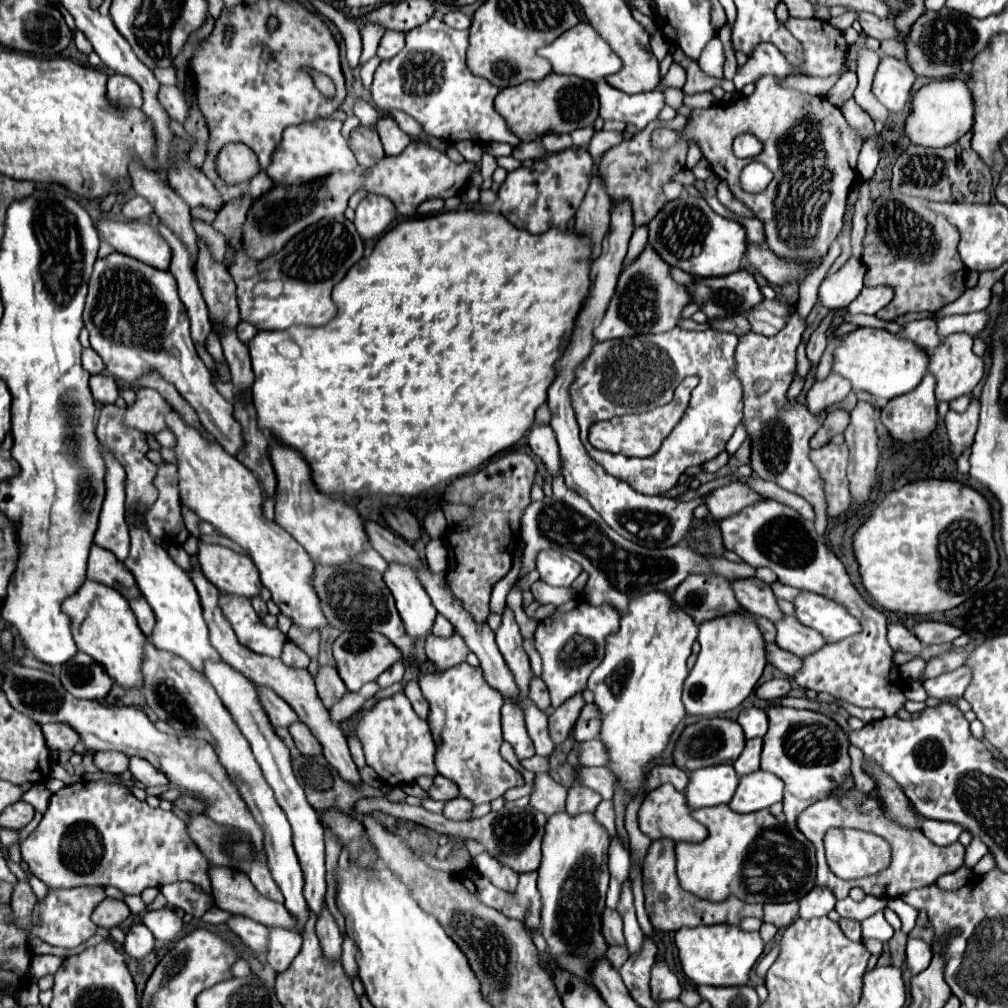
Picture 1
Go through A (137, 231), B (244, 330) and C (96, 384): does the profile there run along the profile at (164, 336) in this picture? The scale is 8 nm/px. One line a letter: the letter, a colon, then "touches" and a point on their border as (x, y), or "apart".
A: touches (141, 260)
B: apart
C: touches (113, 376)

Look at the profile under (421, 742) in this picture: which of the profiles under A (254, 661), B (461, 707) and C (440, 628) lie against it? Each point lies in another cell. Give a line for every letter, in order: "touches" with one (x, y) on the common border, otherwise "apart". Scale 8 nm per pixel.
A: touches (342, 731)
B: touches (436, 745)
C: apart

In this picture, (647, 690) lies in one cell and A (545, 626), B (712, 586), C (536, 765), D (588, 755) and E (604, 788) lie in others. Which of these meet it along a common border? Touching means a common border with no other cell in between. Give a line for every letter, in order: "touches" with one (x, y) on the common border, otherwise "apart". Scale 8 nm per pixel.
A: touches (604, 650)
B: touches (682, 610)
C: apart
D: touches (605, 749)
E: touches (612, 774)

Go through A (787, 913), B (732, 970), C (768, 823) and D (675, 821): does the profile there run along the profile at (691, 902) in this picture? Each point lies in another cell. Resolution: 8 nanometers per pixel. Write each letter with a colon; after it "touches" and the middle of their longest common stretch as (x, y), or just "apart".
A: touches (763, 911)
B: touches (707, 924)
C: touches (705, 898)
D: touches (664, 837)

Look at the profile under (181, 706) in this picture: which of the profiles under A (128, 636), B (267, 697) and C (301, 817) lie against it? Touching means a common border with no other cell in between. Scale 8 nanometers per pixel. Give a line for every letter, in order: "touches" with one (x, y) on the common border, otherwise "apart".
A: touches (142, 664)
B: apart
C: touches (265, 780)

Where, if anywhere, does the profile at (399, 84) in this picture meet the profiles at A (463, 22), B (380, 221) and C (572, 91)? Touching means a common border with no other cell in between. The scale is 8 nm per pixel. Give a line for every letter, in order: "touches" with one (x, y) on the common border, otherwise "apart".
A: touches (452, 26)
B: apart
C: touches (503, 118)

